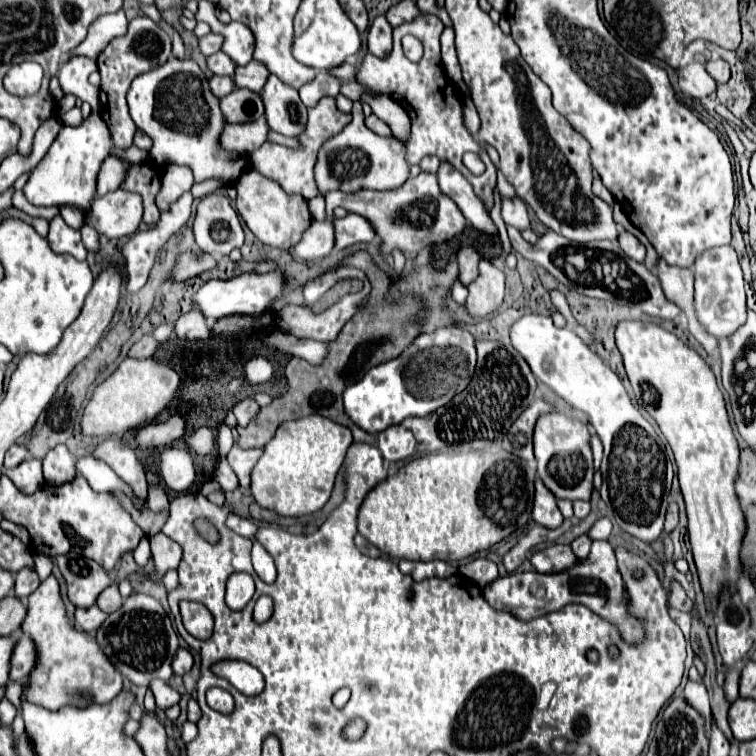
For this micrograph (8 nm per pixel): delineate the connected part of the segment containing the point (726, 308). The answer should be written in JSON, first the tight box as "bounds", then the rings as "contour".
{"bounds":[693,245,745,339],"contour":[[[731,245],[707,249],[695,259],[693,269],[695,269],[695,309],[701,325],[705,325],[707,331],[717,339],[729,337],[745,321],[743,273],[735,249]]]}

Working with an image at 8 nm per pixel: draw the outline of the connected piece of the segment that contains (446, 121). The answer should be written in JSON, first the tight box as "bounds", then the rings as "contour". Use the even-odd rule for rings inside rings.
{"bounds":[357,15,495,209],"contour":[[[421,15],[413,23],[403,23],[401,27],[395,27],[393,31],[393,51],[385,59],[377,59],[375,55],[367,55],[363,65],[357,71],[357,81],[377,93],[385,93],[391,99],[395,99],[411,117],[411,139],[407,145],[407,159],[411,165],[417,165],[423,155],[437,155],[439,159],[445,159],[453,163],[473,185],[475,193],[487,203],[491,209],[493,205],[493,187],[495,187],[495,165],[491,163],[489,155],[481,151],[479,143],[471,137],[471,133],[463,127],[463,113],[461,113],[461,93],[455,87],[455,83],[445,75],[443,63],[441,63],[441,53],[439,53],[439,35],[443,31],[443,23],[435,15]],[[403,35],[413,35],[417,37],[425,53],[419,63],[411,63],[403,55],[401,39]],[[475,151],[481,155],[485,163],[485,173],[483,175],[473,175],[465,165],[463,165],[463,153]]]}

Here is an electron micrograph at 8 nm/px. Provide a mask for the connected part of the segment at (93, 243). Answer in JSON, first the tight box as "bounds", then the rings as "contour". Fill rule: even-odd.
{"bounds":[80,224,100,252],"contour":[[[83,224],[80,229],[80,233],[81,237],[83,238],[83,244],[87,248],[87,250],[91,252],[98,252],[100,247],[98,238],[100,238],[100,235],[97,231],[93,230],[95,229],[92,226],[88,224]]]}

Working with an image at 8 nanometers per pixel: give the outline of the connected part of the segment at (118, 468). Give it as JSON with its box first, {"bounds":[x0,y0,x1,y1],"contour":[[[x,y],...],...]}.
{"bounds":[93,439,147,499],"contour":[[[105,439],[93,451],[93,457],[103,459],[117,475],[123,479],[139,499],[147,497],[147,481],[143,473],[143,465],[139,463],[135,451],[121,443],[121,439]]]}

